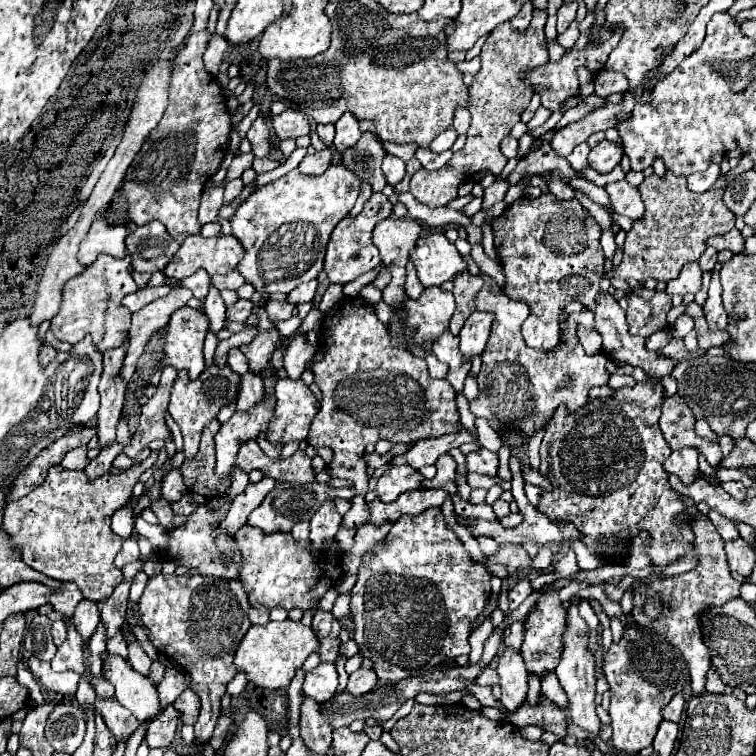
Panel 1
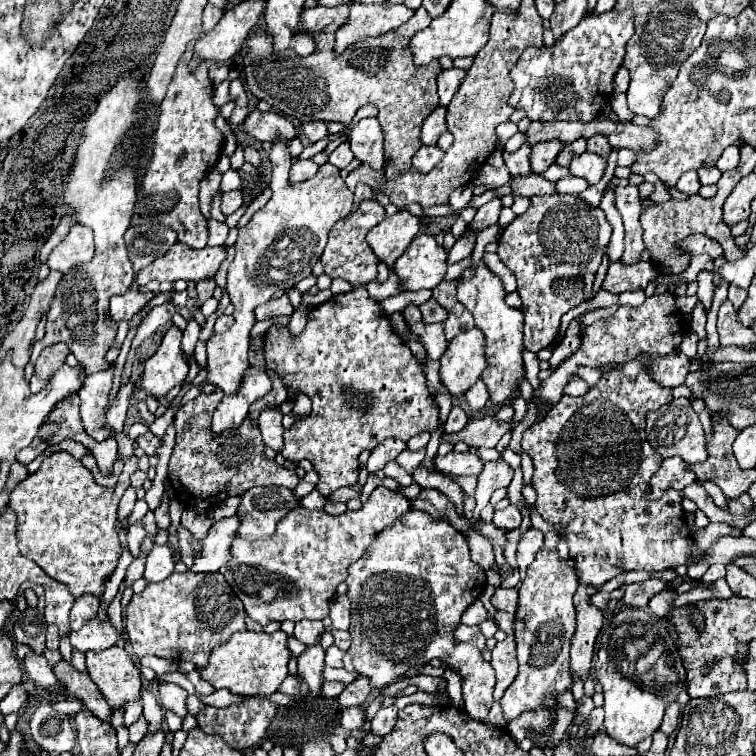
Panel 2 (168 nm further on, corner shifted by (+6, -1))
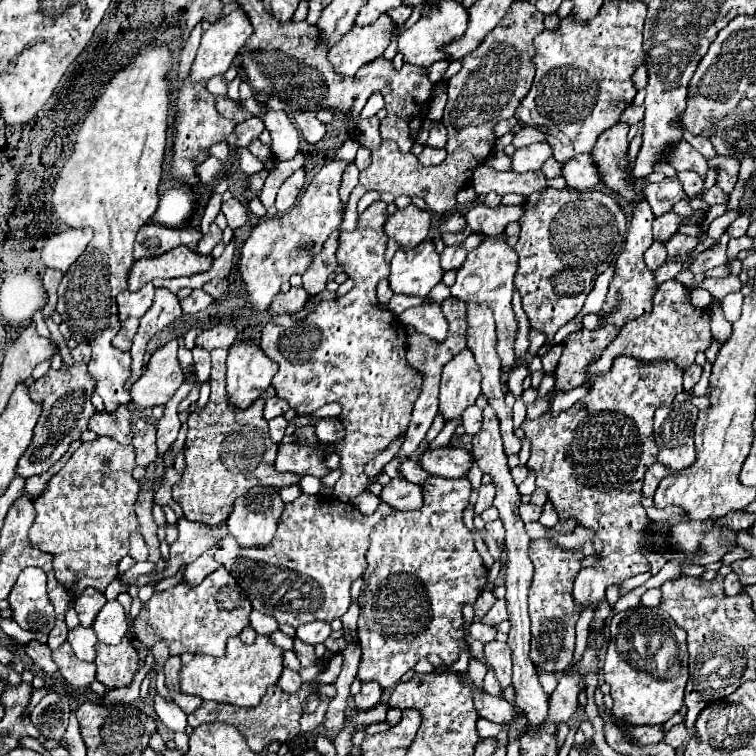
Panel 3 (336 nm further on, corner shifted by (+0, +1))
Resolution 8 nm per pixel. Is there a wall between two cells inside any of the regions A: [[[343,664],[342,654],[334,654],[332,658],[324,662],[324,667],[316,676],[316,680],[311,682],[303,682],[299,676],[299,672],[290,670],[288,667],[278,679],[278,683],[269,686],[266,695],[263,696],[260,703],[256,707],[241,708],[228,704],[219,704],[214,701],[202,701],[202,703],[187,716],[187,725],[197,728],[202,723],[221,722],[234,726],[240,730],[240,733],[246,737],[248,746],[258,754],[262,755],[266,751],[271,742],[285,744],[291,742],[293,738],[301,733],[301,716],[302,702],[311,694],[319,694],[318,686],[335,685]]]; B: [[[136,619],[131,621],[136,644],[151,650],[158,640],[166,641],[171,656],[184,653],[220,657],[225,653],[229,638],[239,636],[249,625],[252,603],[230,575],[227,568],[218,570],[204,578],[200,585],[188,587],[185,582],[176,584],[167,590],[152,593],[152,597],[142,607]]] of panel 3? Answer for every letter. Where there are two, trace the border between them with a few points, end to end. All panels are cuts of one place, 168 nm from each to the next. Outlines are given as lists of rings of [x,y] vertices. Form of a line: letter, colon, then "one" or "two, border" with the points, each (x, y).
A: two, border (302, 681), (299, 688), (294, 692), (286, 692), (277, 685)
B: one

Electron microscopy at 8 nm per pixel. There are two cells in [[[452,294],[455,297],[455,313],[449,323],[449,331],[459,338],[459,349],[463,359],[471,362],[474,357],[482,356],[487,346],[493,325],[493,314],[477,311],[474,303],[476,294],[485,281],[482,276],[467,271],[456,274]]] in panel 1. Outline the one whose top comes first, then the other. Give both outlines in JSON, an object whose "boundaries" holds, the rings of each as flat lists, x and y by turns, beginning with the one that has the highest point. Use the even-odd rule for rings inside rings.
{"boundaries":[[[468,270,456,274,451,281,454,283,451,293,455,297,456,309,449,323,449,331,452,332,452,335,457,336,460,334,461,327,464,326,464,322,467,322,470,315,476,310,474,299,485,281,482,276,472,275]],[[475,310,461,327,459,349,463,359,471,362,474,357,482,356,487,346,493,325,493,314]]]}

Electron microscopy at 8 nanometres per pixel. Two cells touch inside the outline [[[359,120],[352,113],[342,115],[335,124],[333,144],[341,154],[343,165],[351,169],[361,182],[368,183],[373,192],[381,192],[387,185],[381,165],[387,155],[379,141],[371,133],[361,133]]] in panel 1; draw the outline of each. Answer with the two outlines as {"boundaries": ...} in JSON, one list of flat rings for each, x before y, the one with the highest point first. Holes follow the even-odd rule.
{"boundaries":[[[346,113,338,119,335,124,336,132,332,144,336,146,338,153,345,153,358,144,362,135,358,123,359,120,352,113]],[[362,133,358,144,341,153,343,165,351,169,361,182,368,183,373,192,381,192,387,185,381,165,387,155,379,141,371,133]]]}

